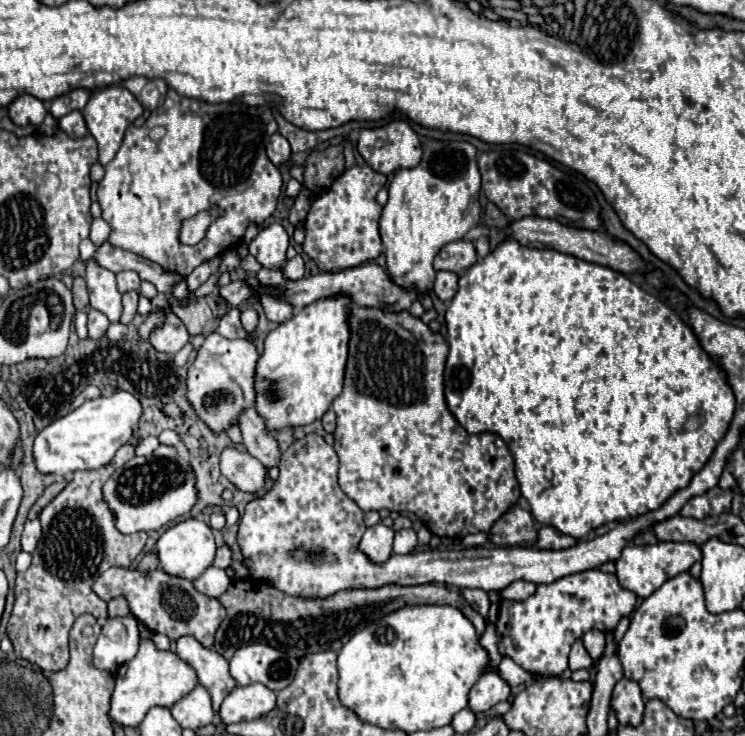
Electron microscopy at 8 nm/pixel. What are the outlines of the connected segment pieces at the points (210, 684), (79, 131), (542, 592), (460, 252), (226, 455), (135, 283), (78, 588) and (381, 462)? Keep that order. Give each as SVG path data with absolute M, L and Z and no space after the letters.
M180 636L176 640L176 654L196 670L200 684L208 688L212 696L214 712L218 712L222 700L236 686L236 680L228 672L228 660L216 654L216 650L204 648L192 636Z
M74 110L70 114L66 114L64 118L60 118L60 128L70 136L70 138L84 138L88 134L88 128L86 128L86 122L84 122L84 116Z
M586 570L586 572L558 578L552 584L540 584L536 594L532 594L524 602L500 600L500 612L496 620L496 632L500 638L498 650L504 658L512 658L518 666L528 670L536 680L560 676L568 668L568 654L574 640L582 638L588 630L594 630L594 628L600 628L602 632L614 630L618 620L622 616L628 616L634 610L636 602L638 598L630 590L624 590L618 584L618 578L614 574L604 574L600 570Z
M458 240L458 242L450 242L438 252L434 260L434 270L450 270L450 272L462 274L472 264L476 264L476 260L478 260L478 254L474 244L468 240Z
M228 446L220 454L220 472L240 490L258 492L264 488L266 468L262 462L252 458L248 452Z
M118 272L118 290L124 294L128 290L138 290L140 288L140 276L136 272Z
M132 438L128 444L124 444L116 452L112 462L102 466L100 470L76 470L74 478L68 482L68 486L40 514L42 538L32 554L30 568L16 574L16 586L14 586L16 604L14 604L10 622L8 622L8 638L14 644L16 656L28 660L30 664L38 666L40 670L58 672L68 664L68 658L70 658L68 656L68 632L78 616L92 614L98 620L108 618L108 604L94 594L92 584L104 570L108 570L112 566L128 568L146 544L146 532L136 532L136 534L126 536L116 530L114 516L102 498L102 484L112 476L112 472L116 468L124 466L128 460L134 458L134 448L136 448L136 438Z
M352 306L348 312L348 328L350 328L350 342L348 342L348 362L346 362L346 374L344 374L344 390L340 396L332 402L332 410L336 412L336 430L334 430L334 450L340 458L340 470L338 470L338 482L340 488L364 510L398 510L398 512L412 512L418 520L422 520L428 530L436 536L448 536L448 538L462 538L466 534L476 532L488 532L492 524L520 498L520 486L514 476L514 458L506 446L506 442L492 432L482 434L468 434L452 416L452 412L446 406L444 400L444 364L448 356L448 344L442 338L442 334L432 332L428 324L424 324L420 318L412 316L408 310L402 312L390 312L380 308L364 308L364 306Z

